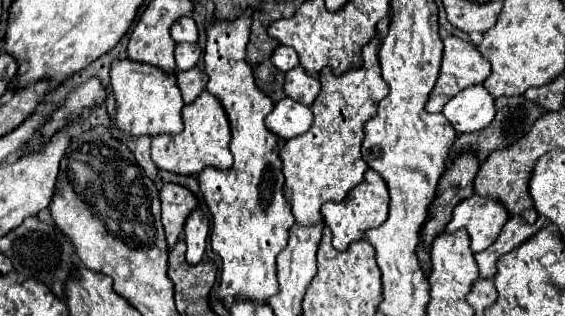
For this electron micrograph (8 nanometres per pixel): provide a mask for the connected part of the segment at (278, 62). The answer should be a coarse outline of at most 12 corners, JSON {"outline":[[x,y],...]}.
{"outline":[[279,45],[271,61],[283,73],[299,65],[293,47]]}

